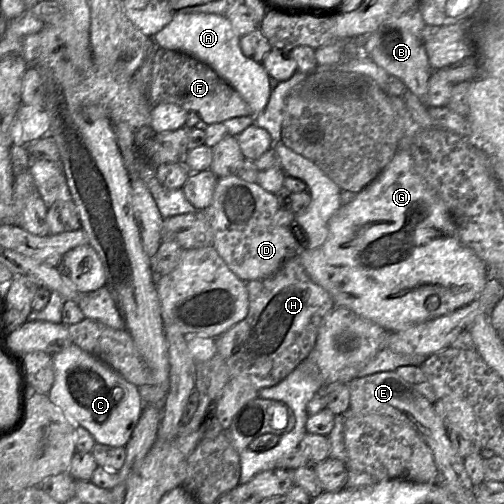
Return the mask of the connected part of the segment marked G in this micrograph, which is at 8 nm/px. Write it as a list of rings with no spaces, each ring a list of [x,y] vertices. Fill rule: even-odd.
[[[398,148],[390,163],[371,184],[356,193],[352,202],[341,206],[332,215],[328,222],[328,237],[325,243],[317,249],[302,249],[298,258],[311,280],[331,295],[335,306],[346,307],[358,316],[378,324],[387,331],[402,331],[411,326],[450,314],[470,304],[480,296],[488,280],[486,264],[473,250],[461,242],[457,227],[447,206],[424,178],[416,172],[410,152],[401,148]]]

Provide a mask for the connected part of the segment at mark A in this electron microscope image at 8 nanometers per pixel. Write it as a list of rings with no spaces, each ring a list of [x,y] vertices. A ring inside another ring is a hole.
[[[175,13],[172,20],[154,36],[156,46],[194,57],[211,67],[247,102],[252,115],[261,113],[270,98],[269,75],[262,63],[247,58],[239,44],[240,37],[224,15],[210,13]]]

